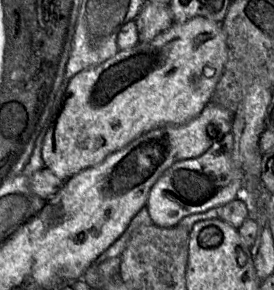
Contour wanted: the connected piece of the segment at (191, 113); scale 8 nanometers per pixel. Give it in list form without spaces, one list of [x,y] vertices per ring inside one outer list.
[[[194,17],[184,23],[173,23],[169,29],[160,33],[148,42],[138,42],[128,50],[119,51],[115,56],[105,62],[77,73],[69,82],[62,101],[62,108],[50,128],[45,133],[41,156],[44,166],[63,181],[68,180],[78,172],[101,163],[108,155],[118,151],[134,139],[152,129],[165,125],[181,125],[197,117],[204,107],[211,101],[211,97],[221,78],[225,64],[228,60],[228,46],[226,34],[222,23],[204,17]]]

